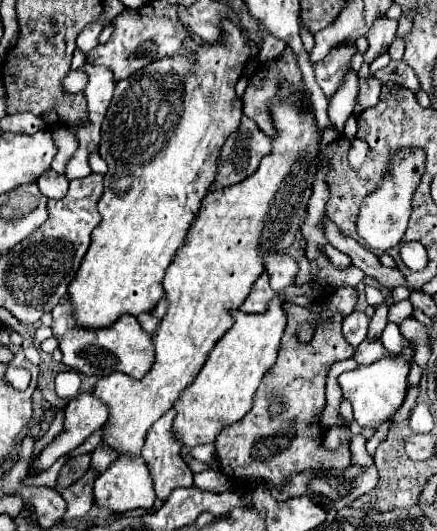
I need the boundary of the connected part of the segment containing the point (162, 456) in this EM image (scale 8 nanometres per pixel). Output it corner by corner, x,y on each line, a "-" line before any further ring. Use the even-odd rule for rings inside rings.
171,409
153,423
141,451
153,479
155,495
161,501
167,501
173,489
193,487
193,473
179,455
181,445
171,435
173,417
175,411

